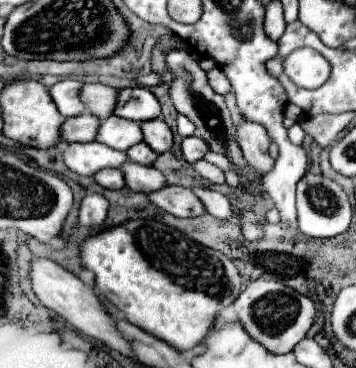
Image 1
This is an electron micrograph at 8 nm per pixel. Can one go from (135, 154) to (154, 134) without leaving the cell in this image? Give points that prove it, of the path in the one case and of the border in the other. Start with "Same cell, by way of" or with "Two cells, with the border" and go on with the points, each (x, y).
Two cells, with the border (144, 141), (155, 152), (157, 152), (158, 155)

